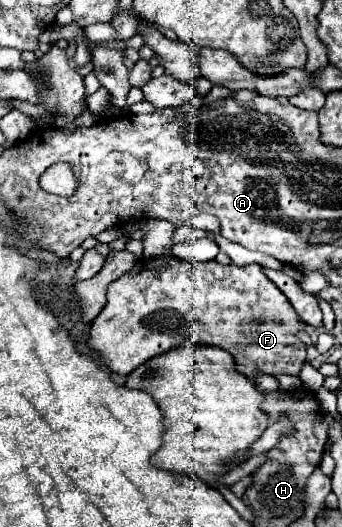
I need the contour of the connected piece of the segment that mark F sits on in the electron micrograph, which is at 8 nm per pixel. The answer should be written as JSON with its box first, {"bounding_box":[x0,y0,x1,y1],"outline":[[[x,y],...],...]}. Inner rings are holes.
{"bounding_box":[86,257,306,379],"outline":[[[140,257],[126,275],[108,285],[106,297],[108,303],[100,311],[100,315],[92,321],[86,343],[102,357],[104,365],[110,371],[120,375],[128,375],[150,357],[174,349],[176,345],[180,345],[182,339],[186,341],[188,337],[198,337],[202,343],[226,349],[234,357],[236,369],[250,379],[262,371],[270,375],[278,373],[298,375],[306,359],[306,345],[294,337],[296,331],[304,329],[304,323],[296,315],[286,295],[266,277],[260,265],[238,267],[234,263],[220,265],[216,261],[190,263],[176,257],[154,257],[154,259]],[[190,315],[200,315],[200,317],[194,321]]]}

